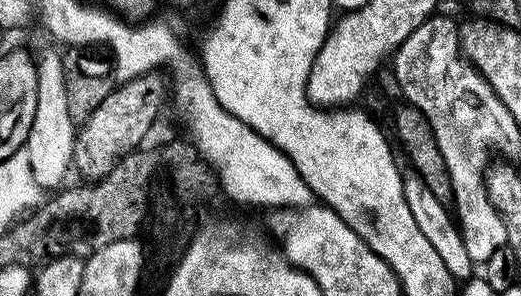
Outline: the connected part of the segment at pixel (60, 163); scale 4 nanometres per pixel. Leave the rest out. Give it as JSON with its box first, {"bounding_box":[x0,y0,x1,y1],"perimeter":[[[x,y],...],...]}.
{"bounding_box":[24,47,76,189],"perimeter":[[[46,47],[42,52],[37,52],[36,62],[38,65],[36,117],[32,117],[32,129],[26,138],[24,150],[28,153],[28,165],[32,169],[32,177],[39,188],[58,189],[67,182],[66,174],[71,174],[72,171],[76,124],[68,113],[68,93],[64,93],[62,55]]]}

